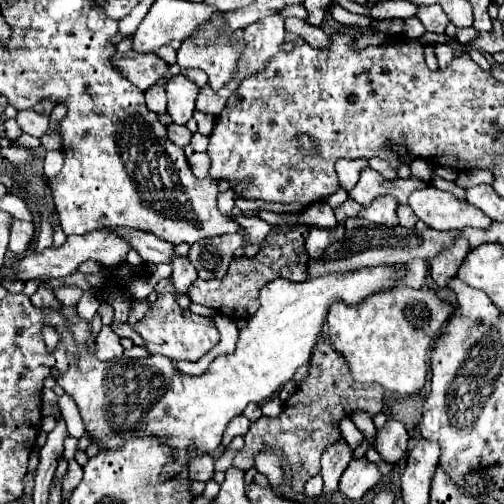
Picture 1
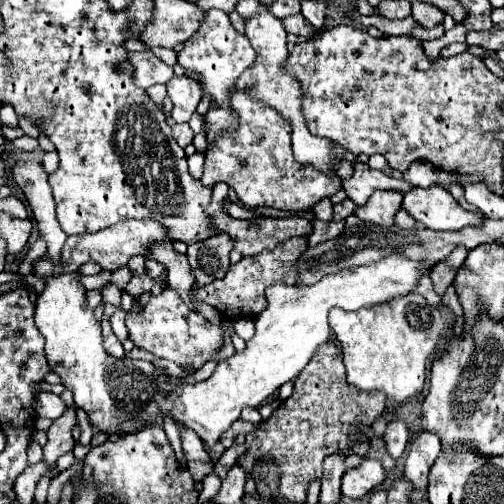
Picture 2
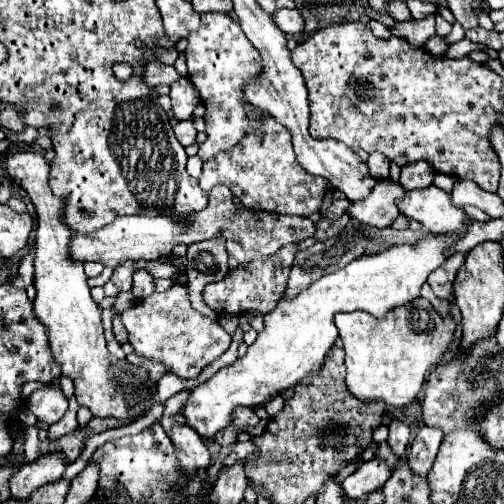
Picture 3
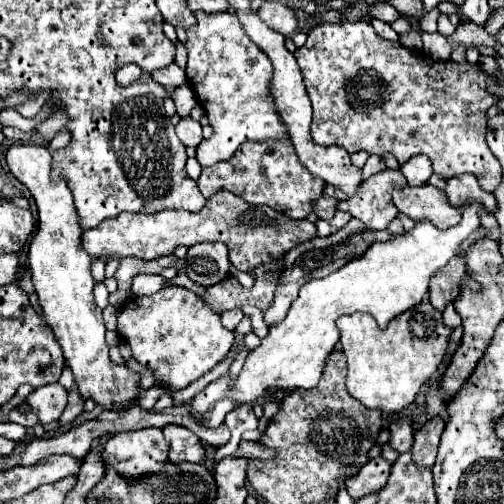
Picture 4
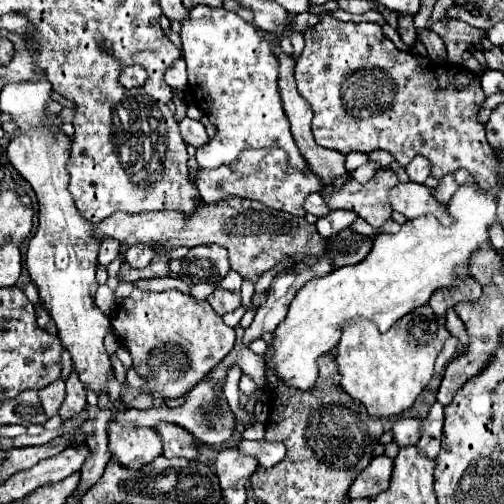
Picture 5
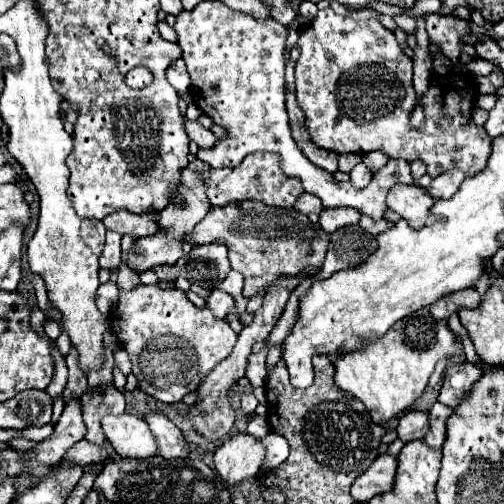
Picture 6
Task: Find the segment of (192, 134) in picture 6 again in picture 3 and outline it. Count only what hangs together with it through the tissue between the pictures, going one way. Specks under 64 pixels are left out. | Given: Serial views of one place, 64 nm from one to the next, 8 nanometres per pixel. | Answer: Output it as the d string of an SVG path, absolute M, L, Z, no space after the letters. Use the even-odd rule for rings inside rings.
M184 120L184 122L178 122L178 124L174 126L174 134L176 134L176 138L178 138L178 142L180 142L182 146L190 146L190 144L194 144L198 132L196 132L192 120Z

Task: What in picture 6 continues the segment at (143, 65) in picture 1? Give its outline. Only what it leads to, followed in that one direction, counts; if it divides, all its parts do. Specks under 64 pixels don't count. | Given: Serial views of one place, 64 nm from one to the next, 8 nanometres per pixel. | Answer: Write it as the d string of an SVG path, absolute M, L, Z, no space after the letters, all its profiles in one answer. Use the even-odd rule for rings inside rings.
M182 58L176 60L172 66L168 66L166 78L168 78L168 82L176 88L178 94L188 92L188 88L190 88L190 76L188 76L188 72L186 72L186 64L184 64Z

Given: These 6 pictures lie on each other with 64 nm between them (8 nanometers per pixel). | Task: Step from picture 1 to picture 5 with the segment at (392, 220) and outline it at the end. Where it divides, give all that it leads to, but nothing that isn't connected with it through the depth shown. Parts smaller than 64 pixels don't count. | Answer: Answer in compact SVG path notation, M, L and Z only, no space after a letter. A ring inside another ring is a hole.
M392 162L388 168L376 170L376 174L372 176L372 180L366 182L366 184L360 184L360 182L356 182L356 180L350 180L348 184L344 184L342 190L334 190L332 186L326 186L326 184L324 184L322 190L320 190L320 194L324 196L324 200L328 202L328 206L330 206L332 210L336 210L336 208L352 210L352 212L356 212L362 220L366 220L370 226L380 228L386 220L390 220L390 216L392 216L392 212L394 212L392 206L390 206L390 200L388 200L388 192L390 192L392 186L402 184L402 182L408 182L406 170L404 170L402 166L398 166L396 162Z

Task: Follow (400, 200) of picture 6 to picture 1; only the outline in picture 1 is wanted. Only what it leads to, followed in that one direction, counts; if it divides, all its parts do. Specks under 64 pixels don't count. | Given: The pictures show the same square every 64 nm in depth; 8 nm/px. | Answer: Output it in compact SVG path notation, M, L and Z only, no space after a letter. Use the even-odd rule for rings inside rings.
M434 186L414 192L408 200L408 206L434 230L488 228L488 224L492 224L492 220L476 206Z

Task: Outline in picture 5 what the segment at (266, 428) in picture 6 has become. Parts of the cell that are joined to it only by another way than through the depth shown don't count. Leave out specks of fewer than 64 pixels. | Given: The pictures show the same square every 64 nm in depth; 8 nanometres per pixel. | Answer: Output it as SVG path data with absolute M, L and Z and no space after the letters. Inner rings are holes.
M256 422L250 425L243 433L243 439L247 440L261 440L265 436L266 425L260 422Z

